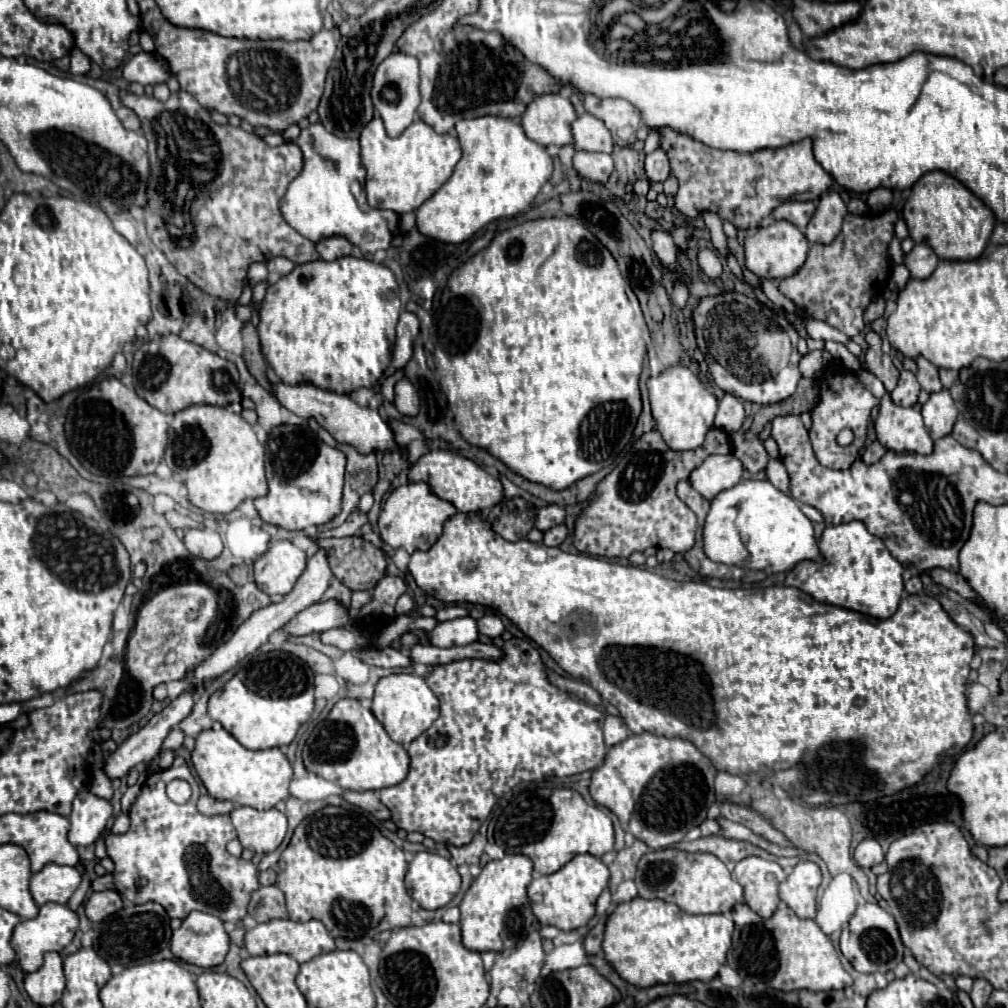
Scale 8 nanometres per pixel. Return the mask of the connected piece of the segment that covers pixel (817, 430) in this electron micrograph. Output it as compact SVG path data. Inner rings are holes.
M828 368L824 372L824 376L818 378L818 386L820 386L820 402L812 410L812 430L810 430L810 440L812 440L814 452L820 460L820 464L824 464L828 468L834 468L834 470L846 470L856 460L864 445L868 416L870 416L872 408L880 404L880 400L874 398L872 394L870 396L862 394L862 392L868 392L868 390L858 382L856 374L846 372L842 368ZM842 428L852 428L852 432L856 436L847 448L842 448L842 446L836 444L836 434Z

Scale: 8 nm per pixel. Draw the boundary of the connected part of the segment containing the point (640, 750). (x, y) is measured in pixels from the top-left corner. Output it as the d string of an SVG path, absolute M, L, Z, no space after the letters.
M644 732L644 734L630 736L608 750L604 764L592 772L590 796L594 798L596 804L606 806L610 812L614 812L626 832L634 834L638 840L658 850L680 842L690 828L700 826L706 820L708 806L714 802L716 772L718 770L712 766L712 762L692 742L682 738L668 740L650 732Z

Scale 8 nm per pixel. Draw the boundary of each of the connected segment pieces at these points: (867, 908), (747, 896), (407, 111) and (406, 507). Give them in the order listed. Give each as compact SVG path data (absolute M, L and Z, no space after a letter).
M878 902L860 904L850 918L850 926L840 934L840 950L852 962L858 972L888 972L902 960L904 944L900 940L898 924L890 912L886 912Z
M748 856L736 864L732 878L744 888L744 902L762 918L770 918L780 902L778 884L786 880L780 864L774 860Z
M394 52L390 54L376 70L374 74L374 86L372 86L372 102L376 112L382 116L382 122L386 126L388 136L396 138L402 134L416 116L416 108L420 104L420 92L418 92L418 60L414 56Z
M408 482L392 490L392 494L388 496L378 518L378 530L386 544L394 548L404 548L408 554L412 554L416 550L430 550L442 534L444 522L454 514L456 508L448 500L438 498L426 482Z

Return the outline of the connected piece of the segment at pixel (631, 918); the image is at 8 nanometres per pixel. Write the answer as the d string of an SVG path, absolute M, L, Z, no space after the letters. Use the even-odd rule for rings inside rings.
M634 898L630 902L620 902L610 914L602 950L620 978L640 988L668 982L708 982L726 962L732 932L732 910L721 914L690 916L676 904Z

